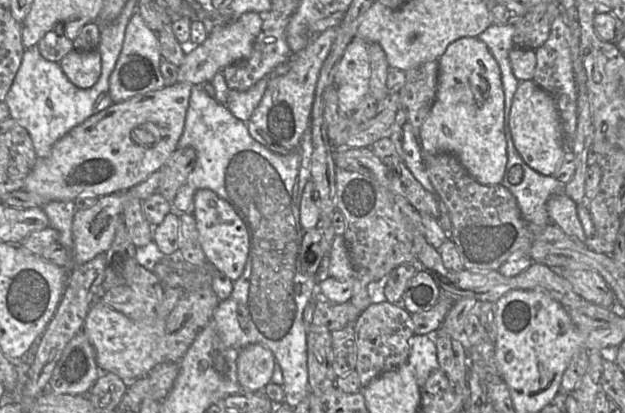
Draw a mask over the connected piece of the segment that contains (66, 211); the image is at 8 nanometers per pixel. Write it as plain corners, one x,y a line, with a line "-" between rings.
51,201
44,204
43,209
48,217
49,226
58,232
58,243
72,254
73,259
71,229
74,213
77,210
73,201

